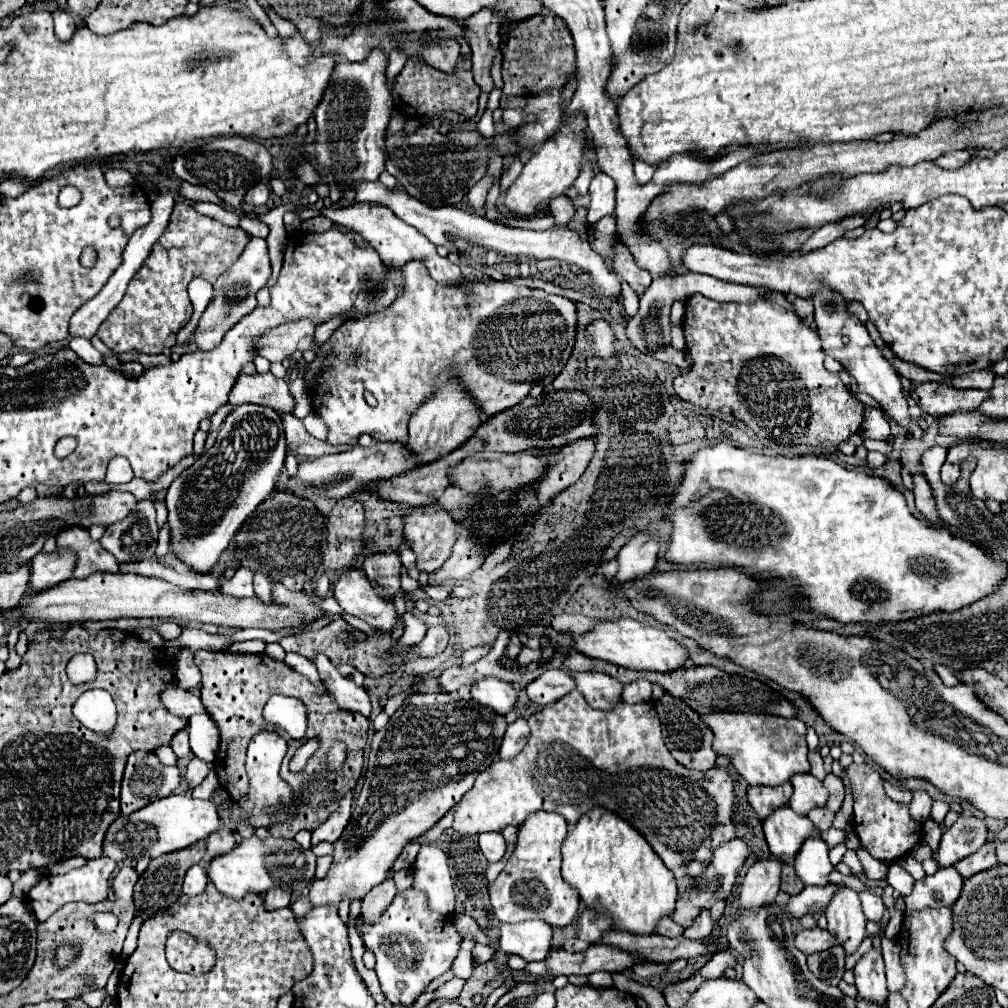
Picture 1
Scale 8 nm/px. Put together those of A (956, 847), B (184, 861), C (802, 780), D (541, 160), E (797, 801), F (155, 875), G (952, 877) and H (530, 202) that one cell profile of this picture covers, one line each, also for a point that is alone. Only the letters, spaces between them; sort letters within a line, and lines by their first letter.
A
B F
C E
D H
G

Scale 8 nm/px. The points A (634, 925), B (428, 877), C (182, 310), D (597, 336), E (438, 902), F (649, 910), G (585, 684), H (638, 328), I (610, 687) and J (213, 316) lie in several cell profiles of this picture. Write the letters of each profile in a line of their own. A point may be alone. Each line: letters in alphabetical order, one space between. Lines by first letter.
A F
B E
C
D
G I
H
J

